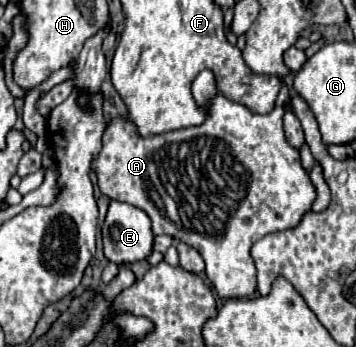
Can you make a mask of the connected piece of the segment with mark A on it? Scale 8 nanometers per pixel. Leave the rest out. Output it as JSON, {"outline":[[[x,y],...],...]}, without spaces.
{"outline":[[[202,70],[192,82],[192,94],[196,102],[199,104],[207,104],[209,106],[209,116],[207,120],[201,124],[201,126],[193,126],[193,128],[181,128],[181,130],[173,130],[173,132],[165,132],[165,134],[157,134],[157,136],[149,136],[149,138],[139,138],[137,136],[137,130],[133,126],[133,122],[129,120],[123,120],[123,118],[115,118],[105,134],[103,134],[103,148],[97,156],[97,160],[93,162],[93,170],[97,172],[97,178],[99,178],[99,188],[103,194],[107,194],[109,198],[113,200],[121,200],[121,202],[127,202],[131,206],[137,206],[141,208],[143,212],[147,212],[147,216],[151,218],[153,222],[153,234],[169,234],[173,236],[175,240],[181,240],[189,246],[193,246],[205,260],[205,274],[207,278],[211,280],[215,292],[221,296],[221,298],[229,298],[229,296],[237,296],[237,298],[247,298],[255,292],[255,264],[251,262],[251,246],[253,242],[257,242],[259,238],[263,238],[265,234],[271,234],[271,232],[279,232],[279,230],[287,230],[291,226],[297,226],[299,224],[299,218],[309,212],[313,200],[315,200],[315,188],[309,180],[309,174],[301,168],[301,160],[299,160],[299,152],[295,148],[291,148],[285,140],[285,134],[283,134],[283,115],[284,108],[275,106],[270,114],[260,115],[251,112],[247,107],[242,104],[233,102],[225,98],[222,94],[217,92],[215,78],[213,73],[208,70]]]}

